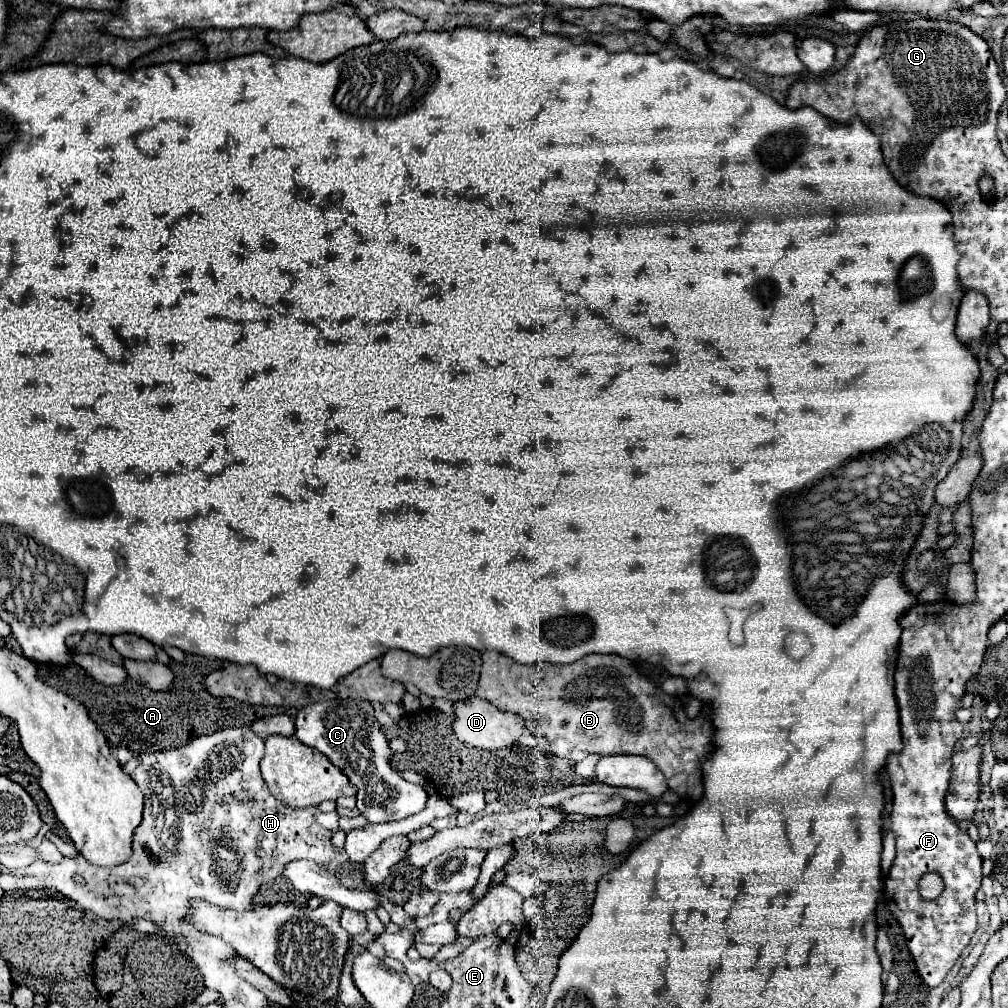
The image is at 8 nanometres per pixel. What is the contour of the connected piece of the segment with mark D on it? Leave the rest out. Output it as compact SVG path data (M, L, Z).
M468 697L466 701L456 701L454 703L454 715L456 715L456 721L452 723L452 731L454 735L462 741L462 743L468 743L468 745L474 745L478 749L486 749L486 751L494 751L494 749L504 749L504 747L510 747L514 745L514 741L526 733L528 729L524 727L524 721L514 715L514 713L504 713L504 711L498 711L492 703L480 699L480 697Z

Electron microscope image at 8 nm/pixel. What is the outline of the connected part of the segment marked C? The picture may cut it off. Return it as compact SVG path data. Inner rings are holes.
M334 699L306 705L298 711L296 737L304 745L324 753L358 787L358 809L370 823L400 821L426 807L428 793L396 775L390 757L388 739L380 731L374 709L364 699Z

